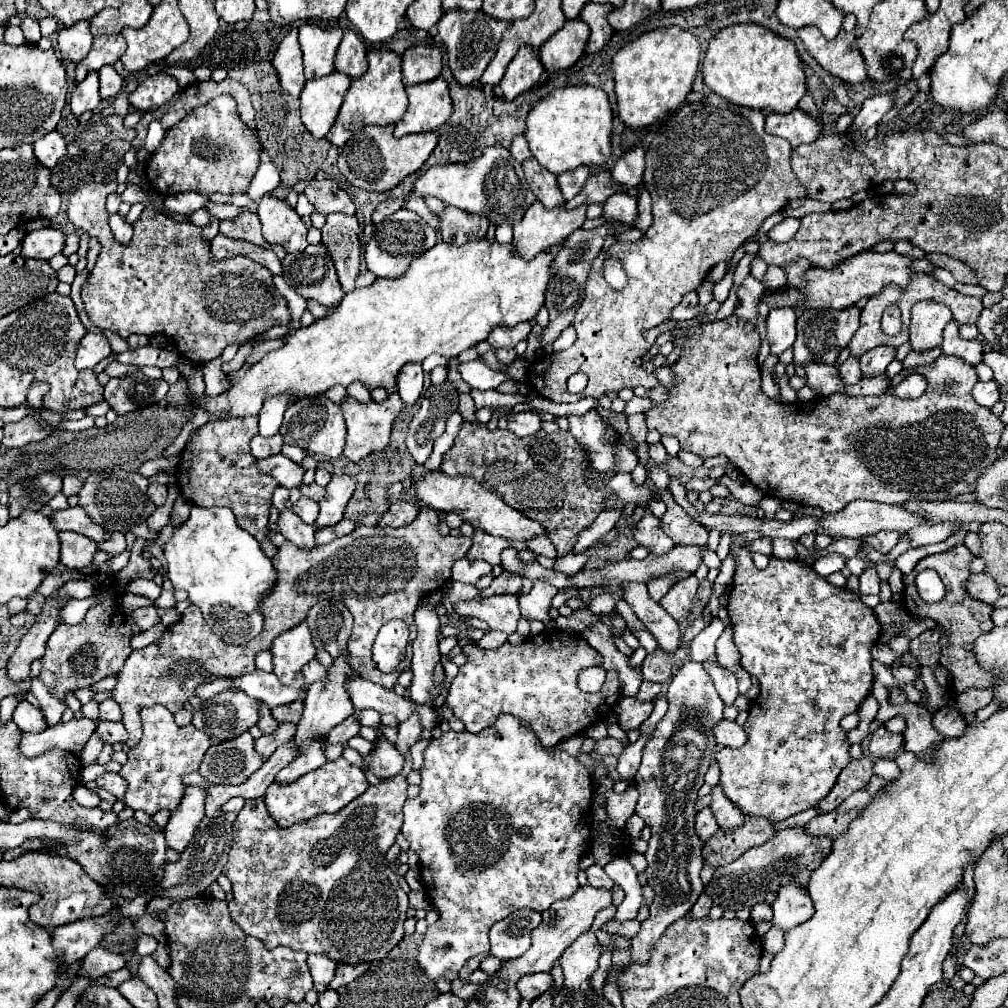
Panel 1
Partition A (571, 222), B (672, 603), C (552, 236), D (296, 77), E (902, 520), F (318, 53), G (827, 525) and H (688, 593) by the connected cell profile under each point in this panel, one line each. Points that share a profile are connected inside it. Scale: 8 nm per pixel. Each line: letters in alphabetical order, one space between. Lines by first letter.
A C
B H
D
E G
F

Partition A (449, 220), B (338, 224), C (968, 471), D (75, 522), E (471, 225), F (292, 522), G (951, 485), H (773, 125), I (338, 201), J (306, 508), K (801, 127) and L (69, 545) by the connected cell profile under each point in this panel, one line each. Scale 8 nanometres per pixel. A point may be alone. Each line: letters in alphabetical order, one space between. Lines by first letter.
A E
B
C G
D
F
H K
I
J
L

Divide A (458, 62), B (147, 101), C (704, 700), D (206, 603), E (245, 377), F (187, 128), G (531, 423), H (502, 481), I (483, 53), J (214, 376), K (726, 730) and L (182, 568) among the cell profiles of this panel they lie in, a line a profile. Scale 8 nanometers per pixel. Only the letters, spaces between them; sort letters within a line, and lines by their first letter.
A I
B
C
D L
E
F
G
H
J
K

